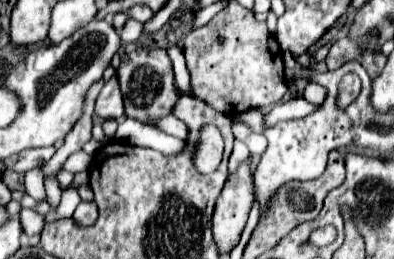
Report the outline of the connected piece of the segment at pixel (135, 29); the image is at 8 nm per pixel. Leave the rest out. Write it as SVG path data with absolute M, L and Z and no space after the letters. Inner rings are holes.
M128 20L126 26L120 32L120 38L122 38L124 44L130 44L130 42L136 42L142 34L144 34L144 26L136 20Z

